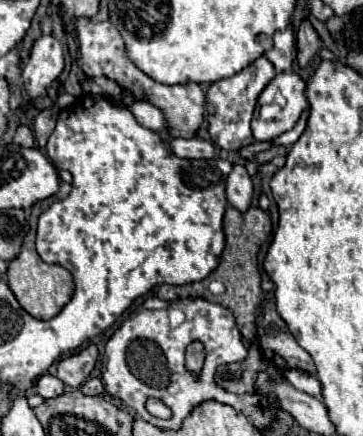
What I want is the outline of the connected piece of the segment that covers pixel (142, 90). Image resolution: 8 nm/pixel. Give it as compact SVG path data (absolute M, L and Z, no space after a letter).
M79 18L75 22L77 28L77 36L79 36L79 52L81 52L81 66L83 72L87 76L95 76L95 74L103 74L111 80L115 80L121 88L129 90L135 94L137 100L149 100L153 106L157 106L167 122L167 132L171 136L181 136L181 138L195 138L197 130L203 124L205 118L205 94L201 90L199 84L177 84L177 86L167 86L167 84L159 84L153 78L149 78L145 72L141 72L133 62L129 62L125 58L125 42L121 38L121 34L117 32L117 28L107 20L107 22L99 22L93 24L89 18Z

